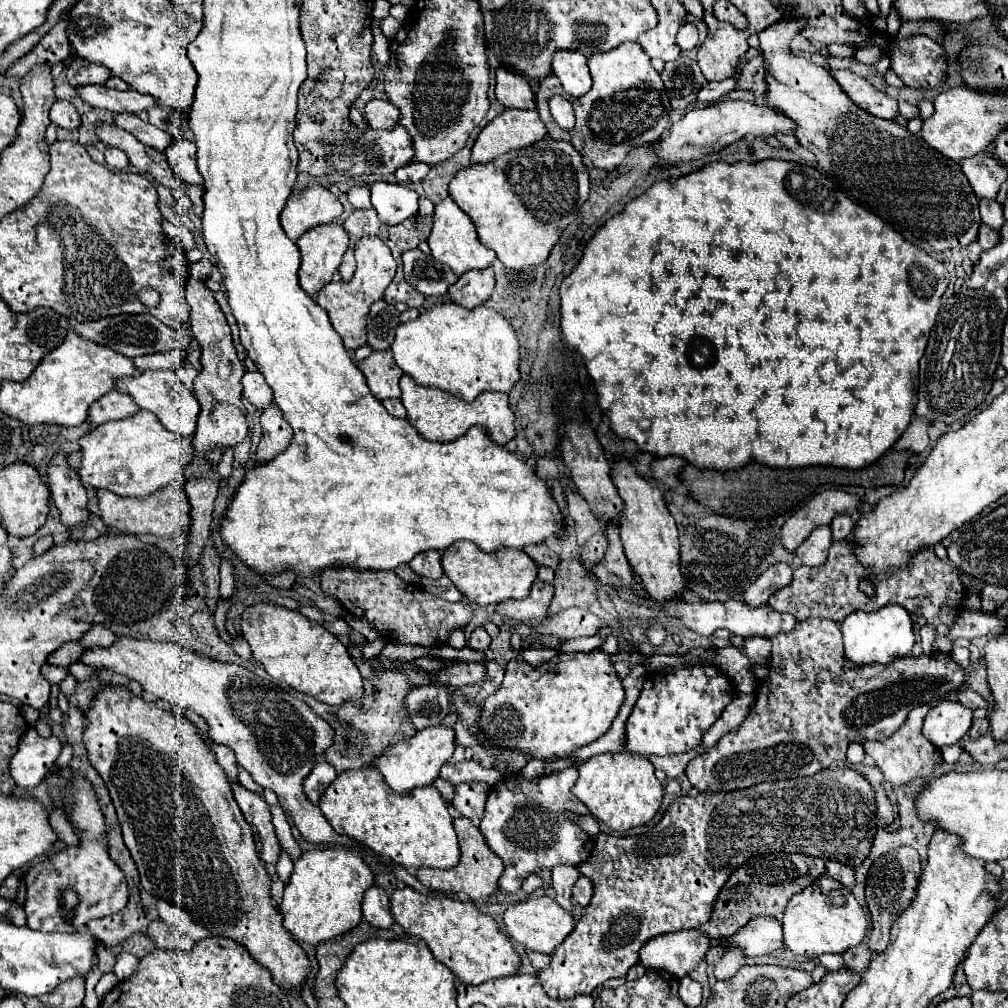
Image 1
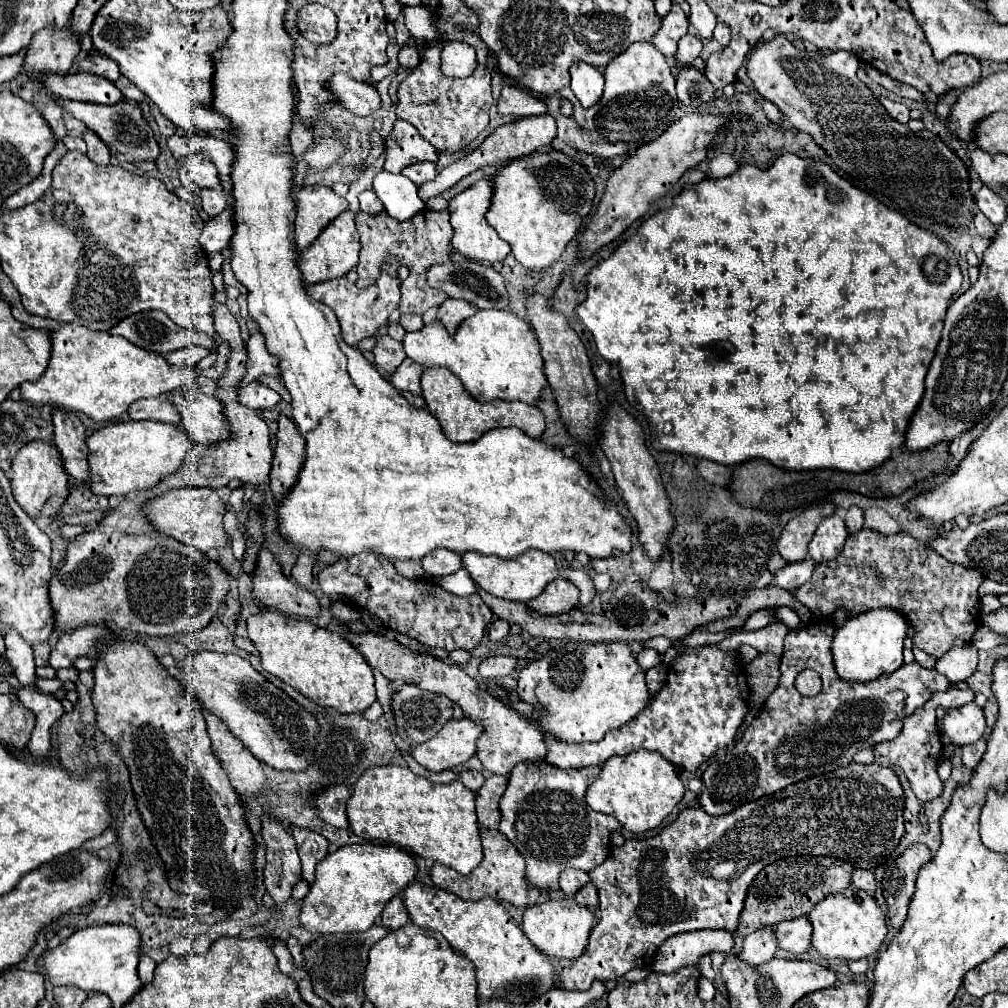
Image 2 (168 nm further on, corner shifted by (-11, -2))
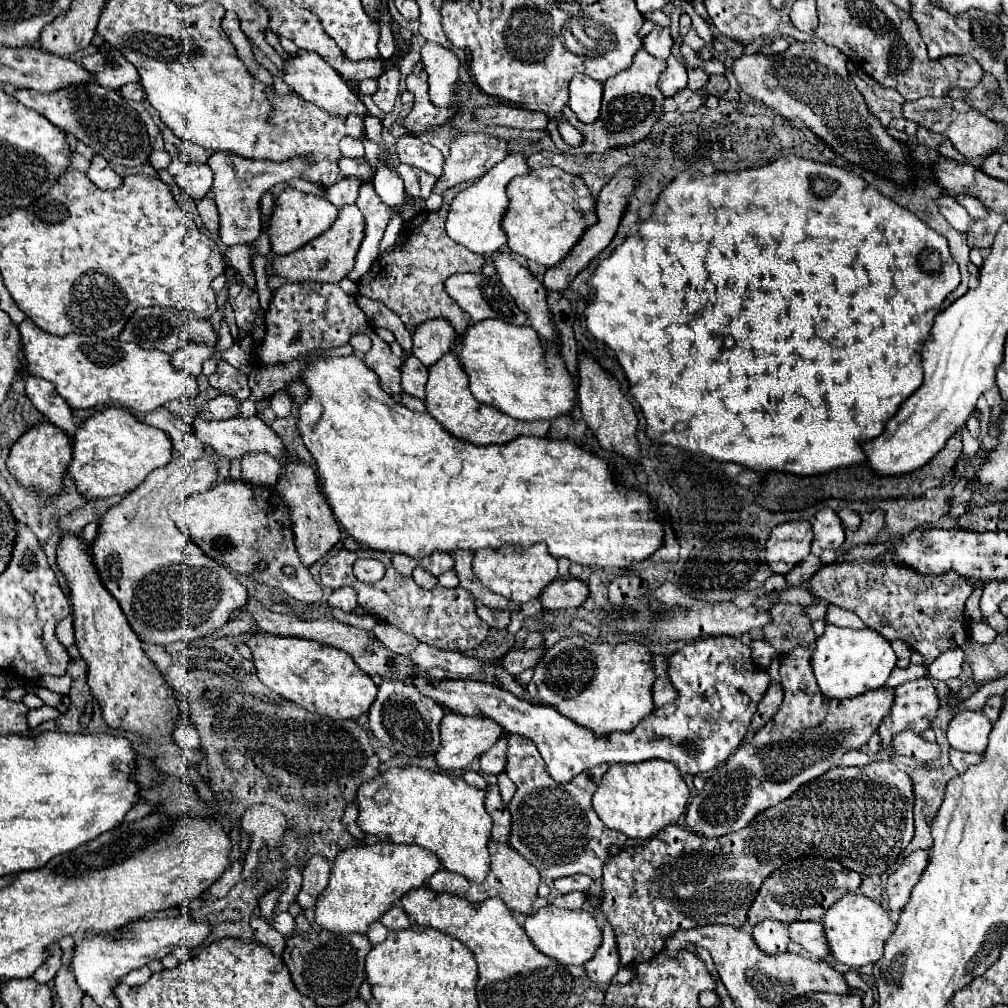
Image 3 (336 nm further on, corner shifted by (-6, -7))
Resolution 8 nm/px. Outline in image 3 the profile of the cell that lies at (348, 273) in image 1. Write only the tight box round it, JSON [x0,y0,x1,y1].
[357,204,485,334]

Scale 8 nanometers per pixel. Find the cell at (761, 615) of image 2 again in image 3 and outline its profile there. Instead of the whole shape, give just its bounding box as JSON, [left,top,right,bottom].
[761,604,815,652]

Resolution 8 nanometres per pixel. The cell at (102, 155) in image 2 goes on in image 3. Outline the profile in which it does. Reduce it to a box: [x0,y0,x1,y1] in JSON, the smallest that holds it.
[87,154,121,190]

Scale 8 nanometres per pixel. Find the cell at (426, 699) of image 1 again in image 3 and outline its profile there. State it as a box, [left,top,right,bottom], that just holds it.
[369,680,443,758]

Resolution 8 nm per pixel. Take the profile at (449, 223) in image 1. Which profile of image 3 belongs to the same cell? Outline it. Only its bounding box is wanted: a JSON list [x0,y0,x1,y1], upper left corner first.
[445,154,529,256]

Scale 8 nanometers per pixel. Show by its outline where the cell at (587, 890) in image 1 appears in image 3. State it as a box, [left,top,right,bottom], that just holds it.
[553,892,587,910]

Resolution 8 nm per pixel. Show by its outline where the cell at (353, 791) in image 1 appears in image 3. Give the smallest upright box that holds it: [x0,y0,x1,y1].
[357,766,491,882]

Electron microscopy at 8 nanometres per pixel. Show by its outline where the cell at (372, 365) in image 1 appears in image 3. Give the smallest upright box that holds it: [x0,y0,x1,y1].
[401,354,427,398]

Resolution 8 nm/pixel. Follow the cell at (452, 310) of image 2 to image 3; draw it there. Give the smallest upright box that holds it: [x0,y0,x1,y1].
[411,318,457,366]

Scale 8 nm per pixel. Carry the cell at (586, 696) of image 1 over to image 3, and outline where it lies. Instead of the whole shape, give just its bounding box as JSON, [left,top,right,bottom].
[527,638,655,736]

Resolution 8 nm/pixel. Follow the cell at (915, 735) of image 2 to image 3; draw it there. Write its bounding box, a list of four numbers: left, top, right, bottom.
[879,678,941,758]

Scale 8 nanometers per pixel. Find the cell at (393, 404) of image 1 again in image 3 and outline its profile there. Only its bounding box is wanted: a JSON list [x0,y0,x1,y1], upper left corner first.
[399,394,425,412]

